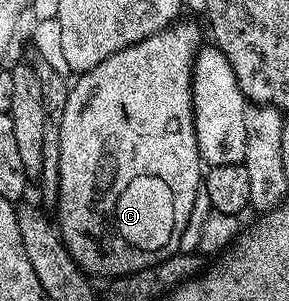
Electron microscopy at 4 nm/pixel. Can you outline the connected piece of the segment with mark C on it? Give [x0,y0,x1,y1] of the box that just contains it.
[56,18,204,278]

